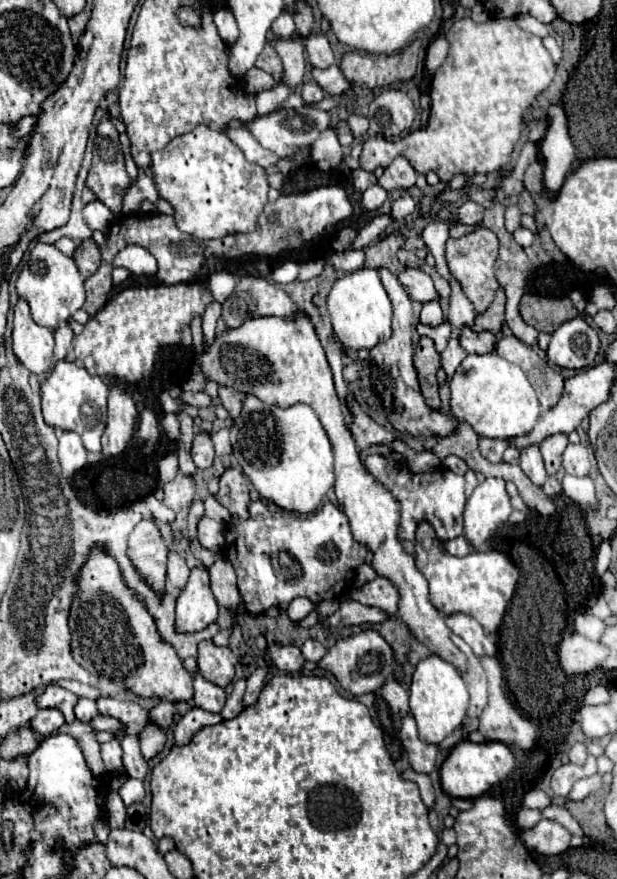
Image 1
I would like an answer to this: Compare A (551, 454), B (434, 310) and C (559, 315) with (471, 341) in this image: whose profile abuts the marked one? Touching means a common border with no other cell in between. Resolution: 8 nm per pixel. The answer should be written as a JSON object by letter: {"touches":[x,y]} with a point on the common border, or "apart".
{"A":"apart","B":"apart","C":"apart"}

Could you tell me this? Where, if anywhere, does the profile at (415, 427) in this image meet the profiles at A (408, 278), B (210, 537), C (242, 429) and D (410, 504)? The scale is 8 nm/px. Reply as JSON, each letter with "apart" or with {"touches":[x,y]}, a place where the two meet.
{"A":{"touches":[404,288]},"B":"apart","C":"apart","D":"apart"}

